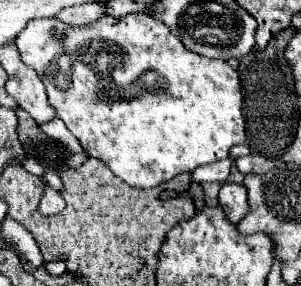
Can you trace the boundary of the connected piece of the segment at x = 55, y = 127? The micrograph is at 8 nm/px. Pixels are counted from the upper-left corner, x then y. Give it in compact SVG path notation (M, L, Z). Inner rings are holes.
M55 117L53 121L47 121L47 123L39 125L39 127L41 127L41 131L43 131L47 137L63 143L71 153L81 153L81 151L83 151L81 145L79 145L79 141L69 133L69 129L65 127L65 123L63 123L61 119Z

